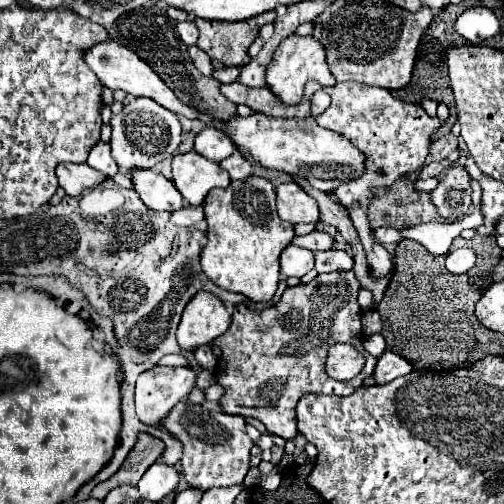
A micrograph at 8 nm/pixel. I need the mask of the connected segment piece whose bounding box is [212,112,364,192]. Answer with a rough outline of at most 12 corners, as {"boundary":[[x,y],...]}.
{"boundary":[[314,118],[212,120],[264,168],[332,192],[362,152]]}

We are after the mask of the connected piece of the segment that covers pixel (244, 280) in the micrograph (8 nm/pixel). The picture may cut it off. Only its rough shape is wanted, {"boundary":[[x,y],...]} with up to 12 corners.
{"boundary":[[256,174],[204,198],[202,272],[270,302],[294,228]]}

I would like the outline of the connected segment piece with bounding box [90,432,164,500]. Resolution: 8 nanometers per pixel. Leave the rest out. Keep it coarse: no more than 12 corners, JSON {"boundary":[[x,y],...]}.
{"boundary":[[140,432],[120,470],[92,490],[104,496],[122,484],[138,484],[164,452],[164,442]]}

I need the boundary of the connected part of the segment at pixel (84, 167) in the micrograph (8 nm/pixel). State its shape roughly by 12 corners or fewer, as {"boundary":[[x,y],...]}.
{"boundary":[[58,164],[56,176],[68,196],[96,188],[106,176],[88,164]]}

